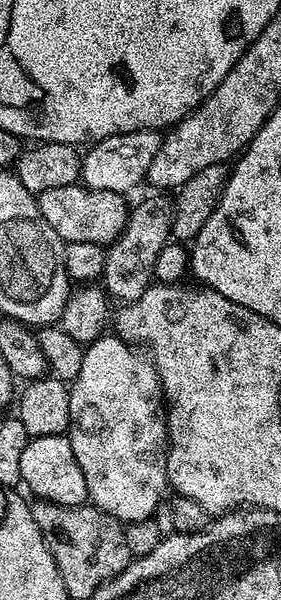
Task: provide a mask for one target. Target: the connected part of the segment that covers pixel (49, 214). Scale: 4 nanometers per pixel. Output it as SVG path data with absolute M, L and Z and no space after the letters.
M83 183L42 191L36 199L42 219L58 231L65 243L98 243L105 247L118 240L127 225L130 205L124 201L125 194L89 189Z

